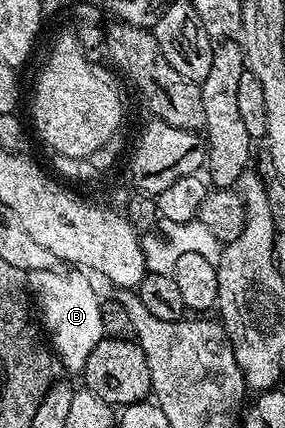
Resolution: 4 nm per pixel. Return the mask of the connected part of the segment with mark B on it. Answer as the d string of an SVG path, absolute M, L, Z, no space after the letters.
M52 267L29 273L28 287L37 315L38 312L42 315L40 324L48 337L49 347L56 353L56 360L58 356L59 362L68 371L81 374L88 362L88 354L92 354L92 350L96 350L96 342L104 338L100 322L102 300L97 290L90 285L89 275L78 270L58 271L57 267Z

